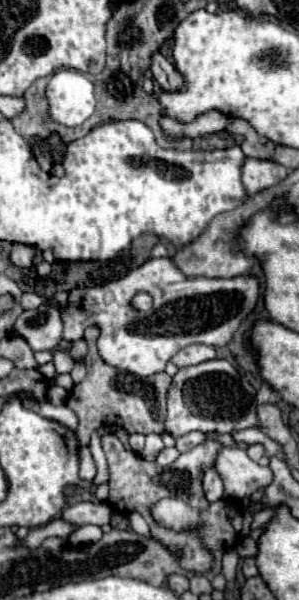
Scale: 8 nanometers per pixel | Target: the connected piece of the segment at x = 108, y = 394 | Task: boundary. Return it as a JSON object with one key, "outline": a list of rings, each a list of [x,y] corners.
{"outline":[[[90,326],[84,332],[84,338],[90,348],[88,356],[84,358],[88,374],[84,382],[74,386],[70,398],[66,400],[66,404],[78,414],[80,420],[76,428],[80,446],[88,446],[90,434],[100,426],[122,426],[128,434],[162,434],[166,420],[166,392],[172,384],[172,378],[166,372],[152,376],[136,376],[114,366],[108,366],[100,356],[96,356],[98,336],[100,330],[96,326]]]}

